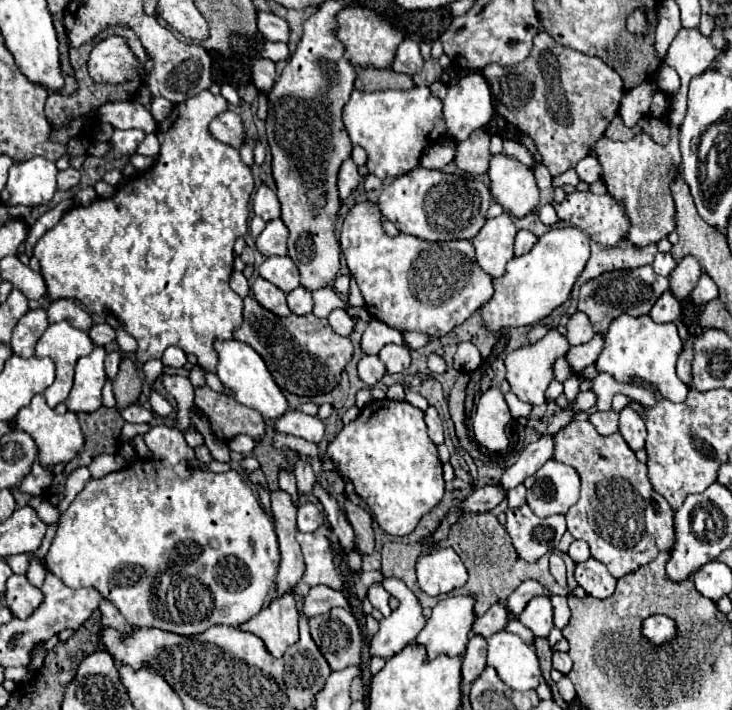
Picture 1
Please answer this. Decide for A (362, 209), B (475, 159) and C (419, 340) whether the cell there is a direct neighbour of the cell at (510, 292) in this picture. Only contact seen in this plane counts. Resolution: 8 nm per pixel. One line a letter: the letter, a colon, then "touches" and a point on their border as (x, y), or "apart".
A: touches (492, 294)
B: apart
C: apart

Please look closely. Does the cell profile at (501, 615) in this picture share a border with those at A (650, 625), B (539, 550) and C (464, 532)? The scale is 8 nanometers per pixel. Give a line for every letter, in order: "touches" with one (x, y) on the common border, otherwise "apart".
A: apart
B: apart
C: touches (486, 610)

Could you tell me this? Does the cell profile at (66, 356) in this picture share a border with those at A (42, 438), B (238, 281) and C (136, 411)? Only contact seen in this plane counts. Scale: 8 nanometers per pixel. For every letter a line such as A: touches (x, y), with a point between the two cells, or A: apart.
A: touches (46, 402)
B: apart
C: apart

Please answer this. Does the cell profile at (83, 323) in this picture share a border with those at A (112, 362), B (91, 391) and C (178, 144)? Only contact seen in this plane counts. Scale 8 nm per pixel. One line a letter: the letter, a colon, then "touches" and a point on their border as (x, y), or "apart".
A: apart
B: apart
C: touches (74, 300)

